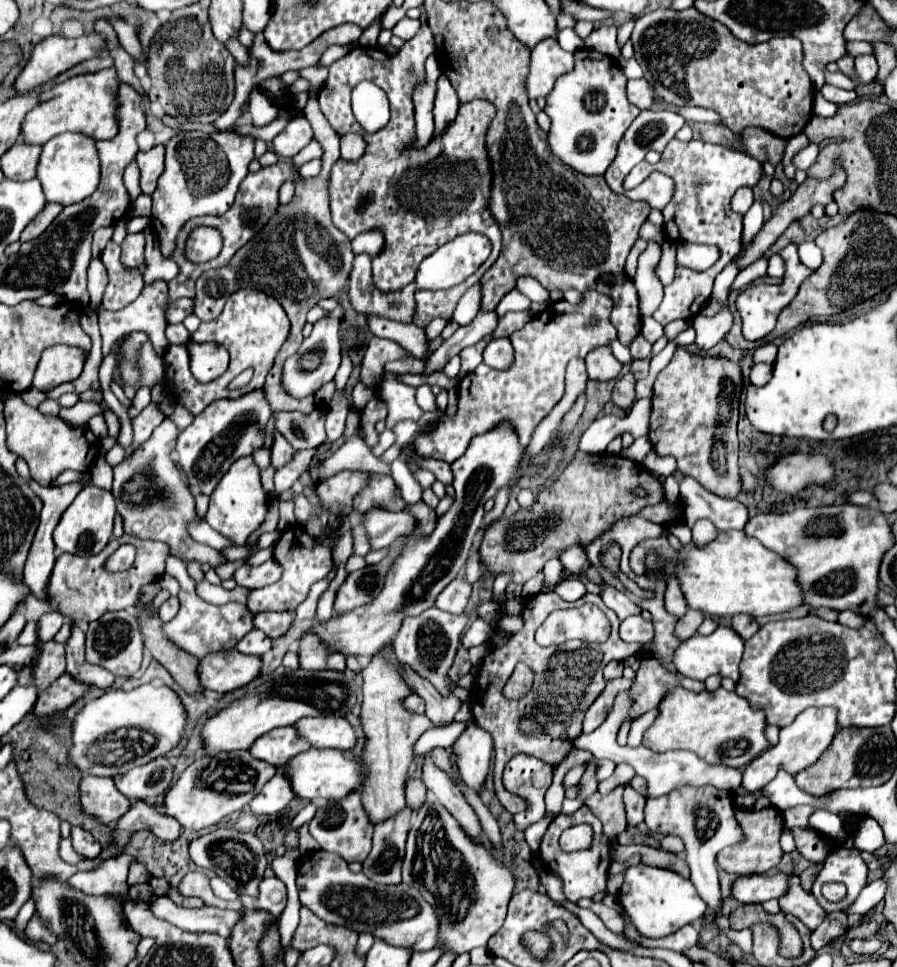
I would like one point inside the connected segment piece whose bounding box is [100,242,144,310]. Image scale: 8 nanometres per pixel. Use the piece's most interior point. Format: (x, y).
(125, 285)

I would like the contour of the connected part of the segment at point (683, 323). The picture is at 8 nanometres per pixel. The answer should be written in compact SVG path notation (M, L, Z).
M679 319L672 322L672 324L668 324L668 326L664 328L664 336L668 338L668 342L672 342L681 331L687 329L690 326L689 322L690 320Z

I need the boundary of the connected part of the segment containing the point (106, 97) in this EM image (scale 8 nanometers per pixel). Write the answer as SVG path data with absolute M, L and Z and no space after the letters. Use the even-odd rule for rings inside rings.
M106 68L94 74L80 74L58 84L58 92L44 102L38 102L24 120L24 142L46 144L58 134L80 132L96 140L108 140L118 134L116 104L118 104L118 74L116 68Z

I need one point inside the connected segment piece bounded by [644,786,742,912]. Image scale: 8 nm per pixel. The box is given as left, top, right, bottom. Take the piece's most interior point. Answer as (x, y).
(703, 817)

